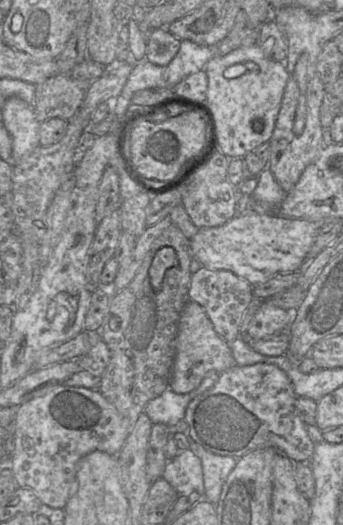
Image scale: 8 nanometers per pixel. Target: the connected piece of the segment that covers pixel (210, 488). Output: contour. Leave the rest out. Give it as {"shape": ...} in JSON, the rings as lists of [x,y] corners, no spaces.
{"shape":[[[194,443],[190,445],[189,449],[201,459],[205,489],[204,498],[216,505],[220,499],[223,484],[236,466],[238,459],[211,453]]]}

